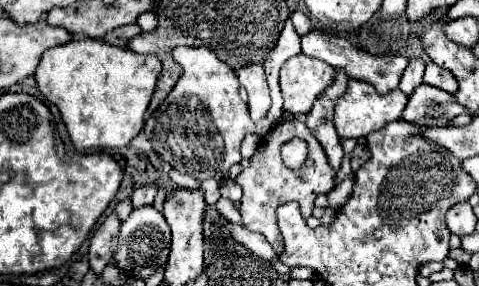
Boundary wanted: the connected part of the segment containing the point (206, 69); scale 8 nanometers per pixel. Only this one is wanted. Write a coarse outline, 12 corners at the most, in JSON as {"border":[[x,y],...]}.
{"border":[[208,47],[146,119],[152,149],[200,181],[240,163],[252,123],[236,73]]}

